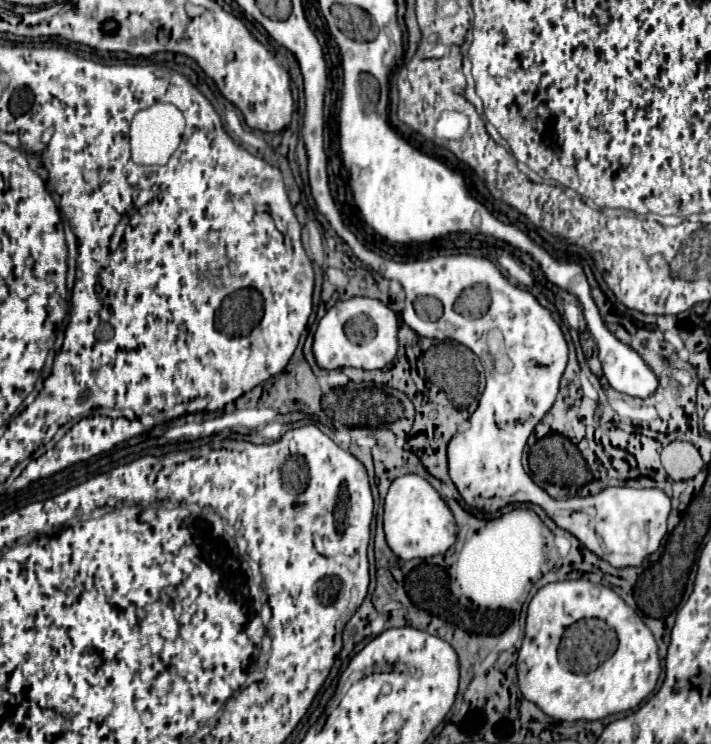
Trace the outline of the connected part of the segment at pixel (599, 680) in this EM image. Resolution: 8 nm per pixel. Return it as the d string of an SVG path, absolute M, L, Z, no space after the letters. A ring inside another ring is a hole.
M566 580L542 586L528 604L526 630L517 658L520 692L544 714L556 720L600 720L608 714L636 708L654 688L660 676L658 646L640 612L631 608L610 588L590 580ZM580 618L600 618L618 634L616 652L594 672L574 674L556 662L560 634Z

